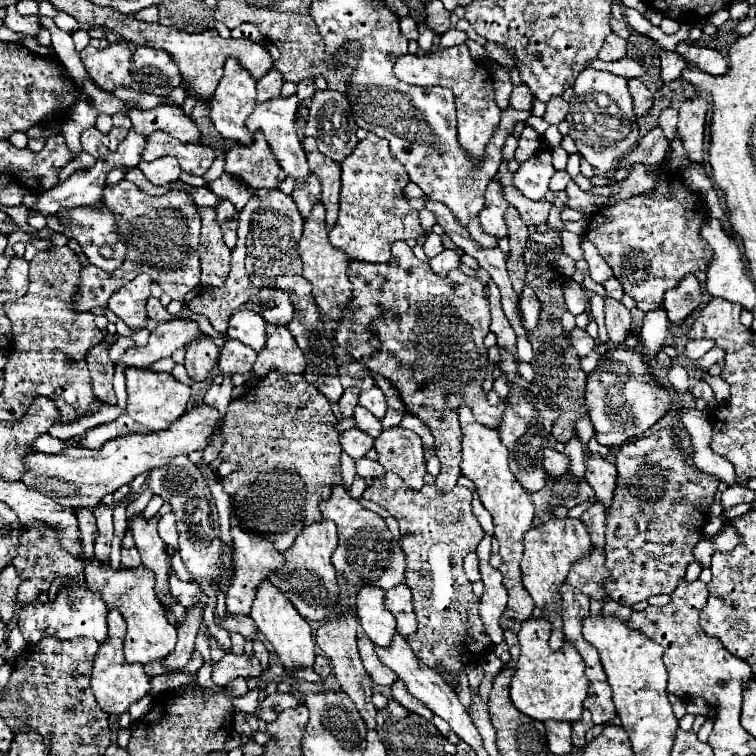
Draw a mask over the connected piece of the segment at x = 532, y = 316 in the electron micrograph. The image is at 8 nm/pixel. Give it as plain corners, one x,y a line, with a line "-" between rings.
528,286
522,288
522,294
518,298
518,310
520,310
522,326
526,330
534,330
536,322
538,322
538,316
540,316
540,302
538,302
536,294

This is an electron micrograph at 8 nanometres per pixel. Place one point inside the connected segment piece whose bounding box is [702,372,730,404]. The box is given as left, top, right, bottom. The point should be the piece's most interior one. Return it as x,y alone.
721,389

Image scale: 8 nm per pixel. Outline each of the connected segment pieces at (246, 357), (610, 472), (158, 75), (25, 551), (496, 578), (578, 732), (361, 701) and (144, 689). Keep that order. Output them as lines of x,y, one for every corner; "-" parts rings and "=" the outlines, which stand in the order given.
226,340
218,366
224,374
246,374
252,370
256,360
256,352
250,346
244,346
236,340
=
588,454
584,462
586,462
584,480
596,492
596,500
604,502
604,506
610,506
616,486
616,466
604,460
600,454
=
138,46
132,56
132,78
140,92
168,96
176,86
182,84
182,74
164,50
154,50
150,46
=
24,528
20,534
20,546
18,546
18,554
12,560
12,566
18,570
20,574
20,590
18,590
18,606
22,608
28,602
38,600
38,594
48,590
52,580
56,576
68,574
68,576
76,576
78,572
84,570
84,562
80,562
78,558
72,558
72,554
68,554
60,542
56,542
56,534
52,534
52,530
44,530
40,534
40,530
32,530
32,528
=
490,536
480,542
476,554
480,560
480,574
484,582
484,594
480,598
480,618
484,622
484,630
494,644
504,640
504,632
500,628
500,616
506,608
506,588
502,584
502,574
490,566
=
584,710
584,714
582,714
582,718
578,720
578,722
574,722
572,724
572,744
574,746
586,746
586,732
592,728
594,724
592,724
592,720
590,720
590,714
588,714
588,710
=
348,608
348,612
336,620
328,620
324,622
318,632
316,632
316,642
322,648
324,656
332,660
332,670
334,676
340,684
340,688
354,700
360,716
364,718
366,726
372,730
376,726
374,716
376,716
376,706
372,704
372,678
368,676
368,672
364,670
362,662
360,662
360,654
356,648
356,640
358,640
358,620
356,620
356,608
=
112,608
108,612
108,638
106,642
100,644
90,674
90,686
94,690
94,698
98,706
108,714
118,714
118,716
124,714
132,702
142,700
150,692
150,678
146,678
142,664
128,664
124,660
124,652
122,652
124,636
126,636
126,622
118,614
118,610

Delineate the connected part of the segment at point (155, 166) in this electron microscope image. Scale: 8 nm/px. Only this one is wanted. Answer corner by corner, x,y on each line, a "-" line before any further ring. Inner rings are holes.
158,158
154,162
144,162
142,160
138,168
156,186
162,186
162,184
168,184
168,182
178,180
178,176
182,172
176,158

